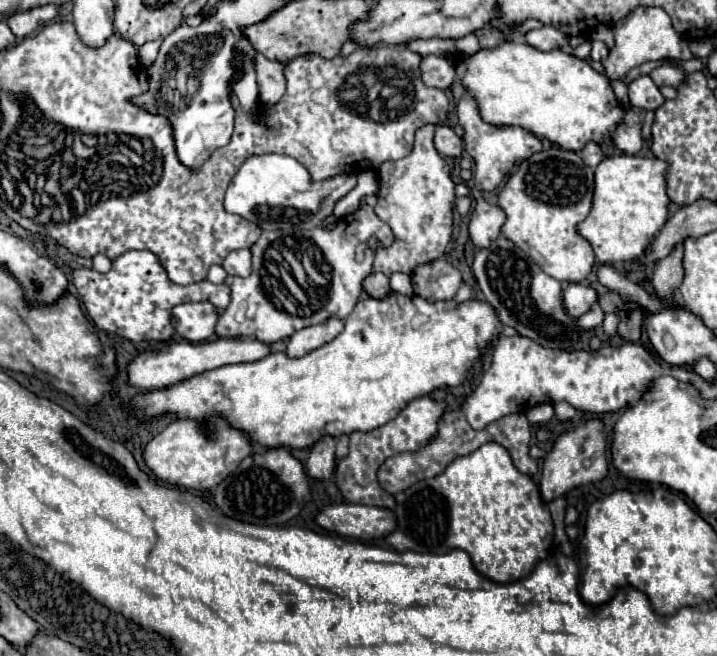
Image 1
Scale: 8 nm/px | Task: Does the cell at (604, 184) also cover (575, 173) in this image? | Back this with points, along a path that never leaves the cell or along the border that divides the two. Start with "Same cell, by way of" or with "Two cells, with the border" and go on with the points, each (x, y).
Two cells, with the border (594, 169), (591, 211), (585, 220), (577, 226), (577, 232), (591, 244), (597, 264)

